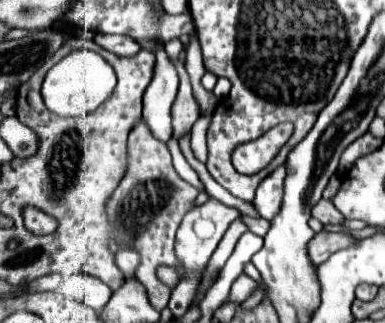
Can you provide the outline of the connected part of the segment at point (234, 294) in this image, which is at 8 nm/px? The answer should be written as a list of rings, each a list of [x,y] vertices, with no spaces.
[[[242,273],[242,275],[234,281],[228,299],[234,299],[234,301],[240,301],[240,303],[242,303],[254,289],[256,289],[256,281],[250,279],[246,273]]]

